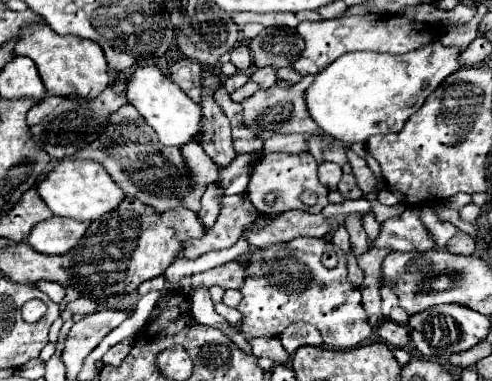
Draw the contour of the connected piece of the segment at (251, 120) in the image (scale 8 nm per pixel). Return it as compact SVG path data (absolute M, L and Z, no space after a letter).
M314 75L302 77L296 85L284 89L284 87L270 87L266 91L256 91L250 99L242 101L246 125L254 131L262 131L262 139L268 139L272 135L286 135L286 133L304 133L304 135L324 135L324 131L314 123L314 119L308 113L306 107L306 89L312 85Z

